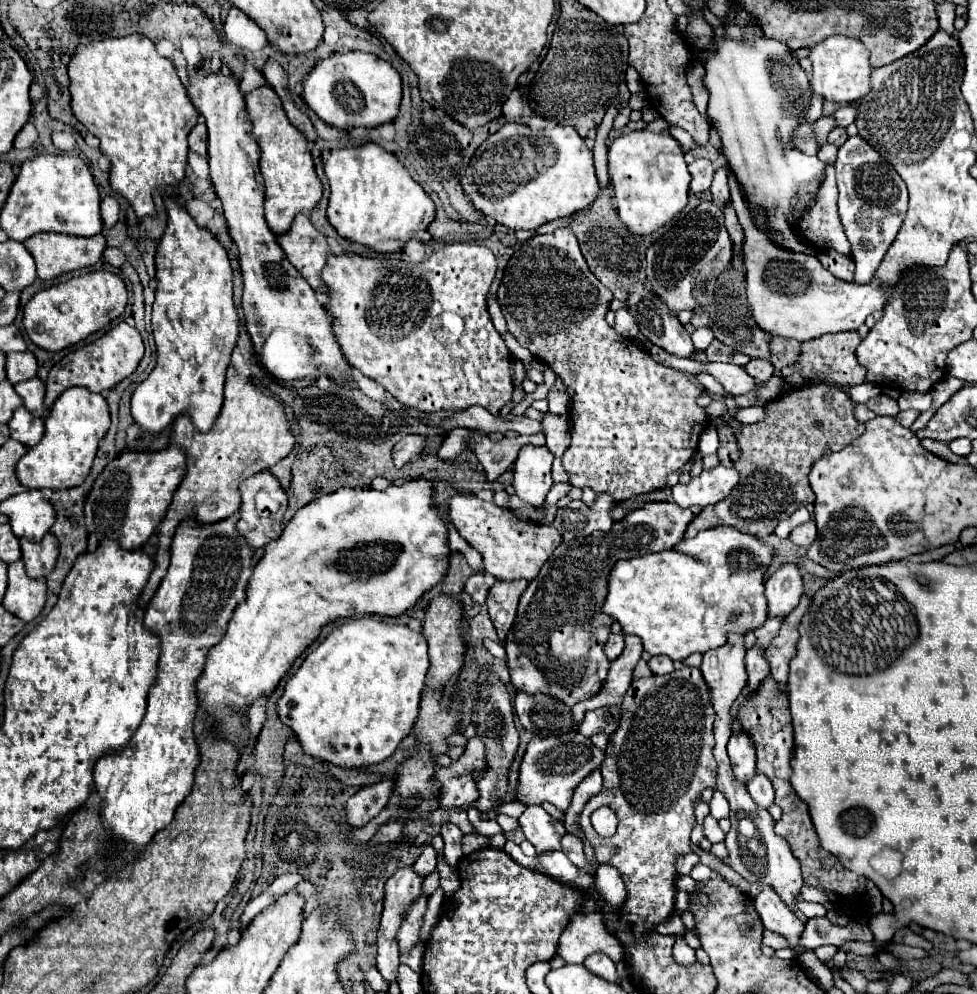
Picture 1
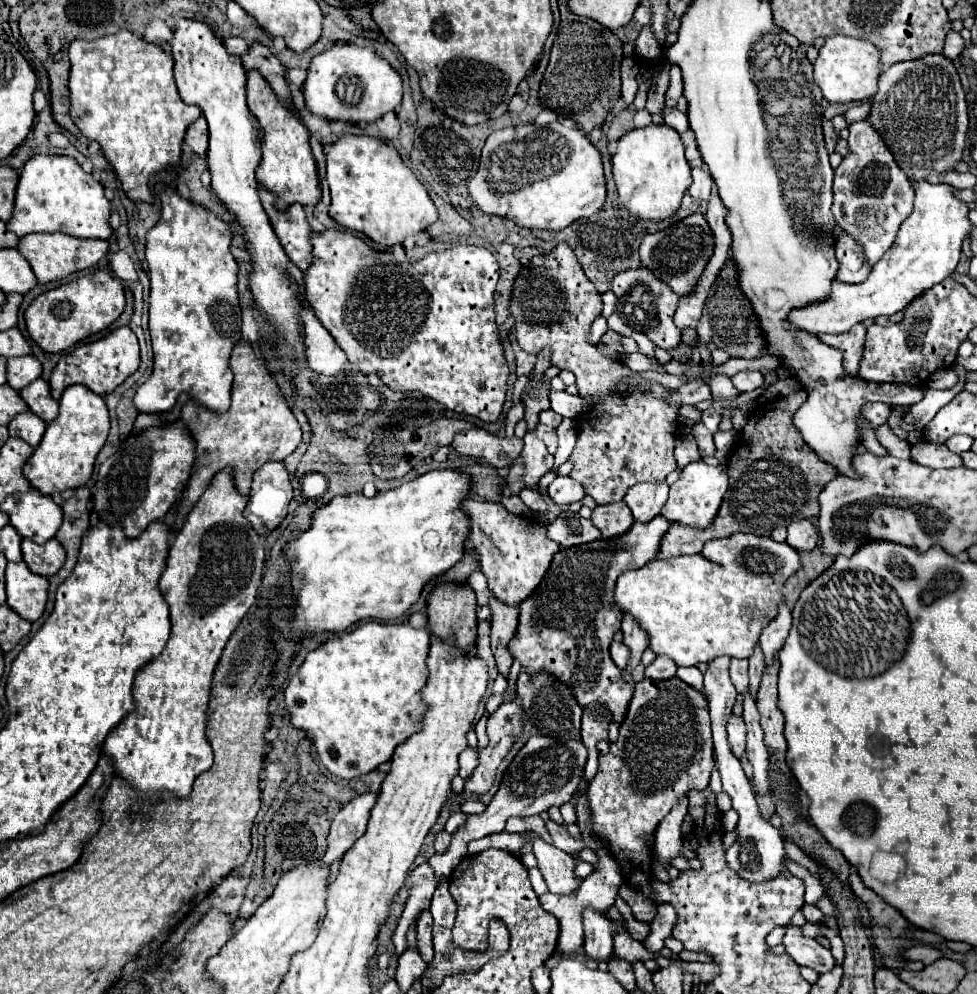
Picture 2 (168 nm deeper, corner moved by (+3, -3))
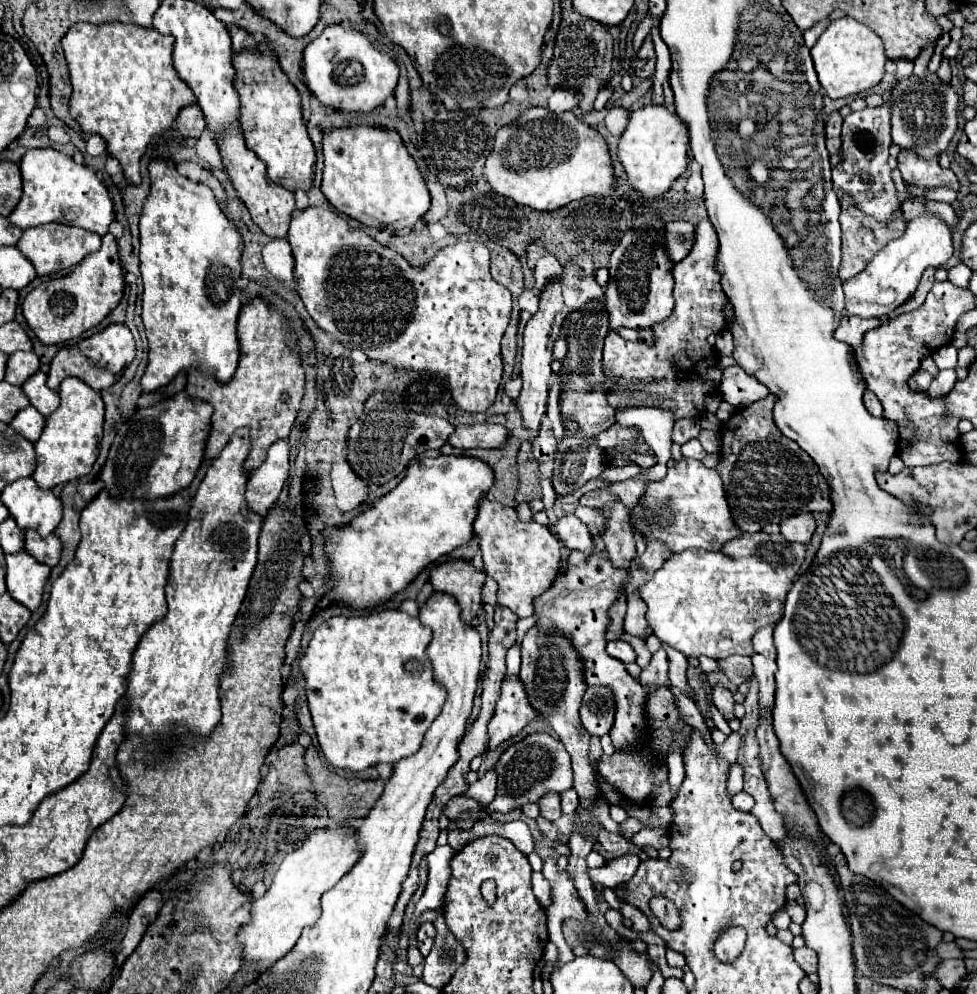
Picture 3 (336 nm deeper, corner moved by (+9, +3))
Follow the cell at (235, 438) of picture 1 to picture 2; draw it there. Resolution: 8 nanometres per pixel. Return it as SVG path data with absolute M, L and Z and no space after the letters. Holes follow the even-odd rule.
M239 340L235 344L231 356L231 370L235 374L235 382L231 406L227 412L209 412L209 408L201 408L199 404L193 404L193 400L183 406L181 418L185 420L197 442L197 460L185 490L179 518L187 516L187 512L209 486L211 478L221 468L235 468L235 488L247 496L251 490L253 474L257 468L261 468L261 464L271 460L285 460L285 456L289 456L301 444L301 428L291 408L287 406L285 396L281 394L275 378L271 376L267 366L261 364L261 356L257 356L255 348L249 342Z

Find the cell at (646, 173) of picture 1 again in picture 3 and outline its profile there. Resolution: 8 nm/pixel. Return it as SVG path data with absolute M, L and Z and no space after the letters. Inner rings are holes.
M649 104L631 112L629 124L617 144L617 160L621 162L633 190L643 198L659 198L685 172L687 144L687 126L679 122L679 116L671 114L665 106Z

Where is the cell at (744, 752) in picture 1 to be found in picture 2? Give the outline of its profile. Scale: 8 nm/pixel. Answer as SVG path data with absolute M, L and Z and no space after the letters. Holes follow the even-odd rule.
M735 714L729 716L727 734L729 734L729 744L731 744L733 754L737 758L741 758L745 752L745 724L743 724L741 716L735 716Z

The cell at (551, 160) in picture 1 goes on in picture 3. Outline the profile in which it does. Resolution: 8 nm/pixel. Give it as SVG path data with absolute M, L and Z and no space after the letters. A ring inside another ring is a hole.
M529 108L513 124L497 130L493 150L487 156L483 168L483 176L493 192L511 198L521 206L529 206L537 212L553 212L573 200L581 200L587 196L609 196L615 188L615 176L605 138L591 130L585 122L581 122L573 112L553 114L547 108Z

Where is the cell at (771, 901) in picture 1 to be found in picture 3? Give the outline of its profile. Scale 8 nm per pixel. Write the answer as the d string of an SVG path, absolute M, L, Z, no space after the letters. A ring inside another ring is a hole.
M803 946L803 948L795 948L793 954L795 954L795 962L797 962L807 974L817 972L817 954L815 954L815 950Z

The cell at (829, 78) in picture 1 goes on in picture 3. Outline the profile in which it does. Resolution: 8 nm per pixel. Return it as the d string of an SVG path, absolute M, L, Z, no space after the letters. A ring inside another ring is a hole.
M839 18L831 22L811 48L811 56L821 88L829 98L843 98L873 88L883 78L883 66L887 62L881 38L871 28L855 22L853 18Z

